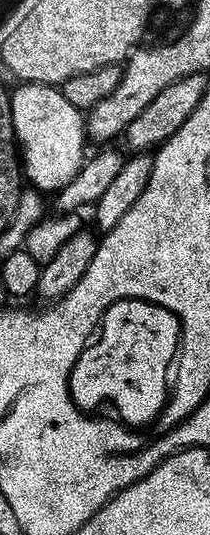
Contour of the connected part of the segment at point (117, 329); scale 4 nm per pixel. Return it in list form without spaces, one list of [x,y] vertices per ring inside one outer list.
[[[133,298],[115,302],[104,313],[96,339],[90,342],[83,355],[77,357],[75,370],[71,373],[71,388],[78,392],[76,402],[80,402],[81,409],[94,411],[99,409],[99,405],[111,403],[114,412],[127,412],[132,415],[142,413],[140,422],[149,424],[152,422],[150,412],[157,410],[157,402],[166,401],[166,387],[155,383],[155,379],[166,372],[169,360],[177,353],[180,338],[178,317],[166,308]]]

